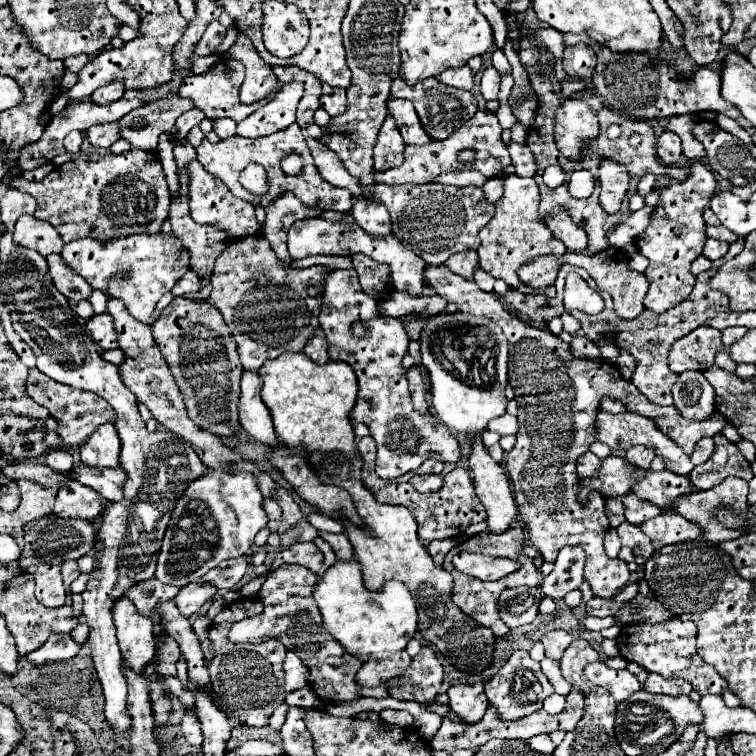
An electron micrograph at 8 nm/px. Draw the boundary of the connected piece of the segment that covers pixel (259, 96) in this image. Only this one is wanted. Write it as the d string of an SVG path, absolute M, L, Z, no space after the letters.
M238 35L236 43L228 49L228 59L238 59L244 63L246 78L244 79L239 97L243 104L258 103L270 99L272 91L278 87L278 77L270 71L270 65L252 49L252 41Z

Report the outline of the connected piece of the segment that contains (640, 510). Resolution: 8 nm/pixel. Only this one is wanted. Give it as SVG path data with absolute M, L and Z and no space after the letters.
M630 493L626 499L624 499L624 515L626 515L626 521L632 523L632 525L642 525L644 521L656 517L658 513L662 513L662 509L656 509L656 505L648 505L648 501L640 501L634 493Z

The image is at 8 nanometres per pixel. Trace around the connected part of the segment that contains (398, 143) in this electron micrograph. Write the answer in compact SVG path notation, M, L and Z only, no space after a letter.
M392 115L384 119L384 125L378 133L378 141L374 145L374 169L390 169L398 167L404 161L404 141L396 127Z

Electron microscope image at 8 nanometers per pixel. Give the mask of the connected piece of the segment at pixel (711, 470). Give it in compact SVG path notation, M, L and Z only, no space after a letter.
M716 433L712 439L716 443L714 455L704 465L698 465L692 469L692 473L688 475L692 485L696 489L710 489L730 475L750 481L754 473L750 469L750 463L738 451L738 447L730 443L722 433Z

